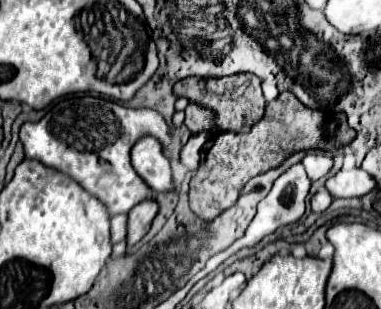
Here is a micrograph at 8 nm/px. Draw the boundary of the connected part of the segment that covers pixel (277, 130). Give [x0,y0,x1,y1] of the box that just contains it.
[190,92,356,222]

